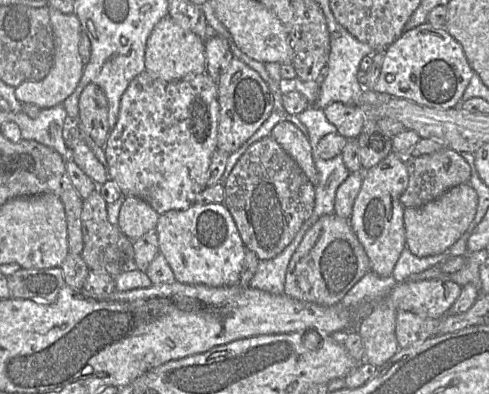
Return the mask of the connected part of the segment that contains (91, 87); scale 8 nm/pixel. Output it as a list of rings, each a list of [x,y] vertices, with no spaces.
[[[90,83],[81,92],[78,105],[82,128],[99,147],[104,148],[111,131],[105,93],[98,85]]]

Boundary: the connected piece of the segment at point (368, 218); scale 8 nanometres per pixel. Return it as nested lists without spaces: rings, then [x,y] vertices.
[[[393,150],[381,163],[363,173],[362,186],[349,218],[349,223],[370,260],[371,271],[381,277],[392,274],[406,248],[404,207],[400,203],[400,196],[407,185],[406,159]]]

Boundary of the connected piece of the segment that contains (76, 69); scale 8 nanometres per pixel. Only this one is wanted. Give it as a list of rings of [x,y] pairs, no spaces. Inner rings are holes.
[[[48,8],[50,24],[54,35],[54,62],[48,75],[40,81],[23,82],[15,87],[16,99],[22,104],[34,104],[41,109],[62,105],[76,89],[84,69],[79,53],[79,42],[82,28],[78,17],[73,14],[64,14],[55,8]]]

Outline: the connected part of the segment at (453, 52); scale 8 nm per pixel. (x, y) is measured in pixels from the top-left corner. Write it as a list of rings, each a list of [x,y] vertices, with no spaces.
[[[424,23],[404,31],[386,49],[381,74],[373,91],[429,108],[450,109],[460,106],[473,74],[461,44],[446,28]]]

